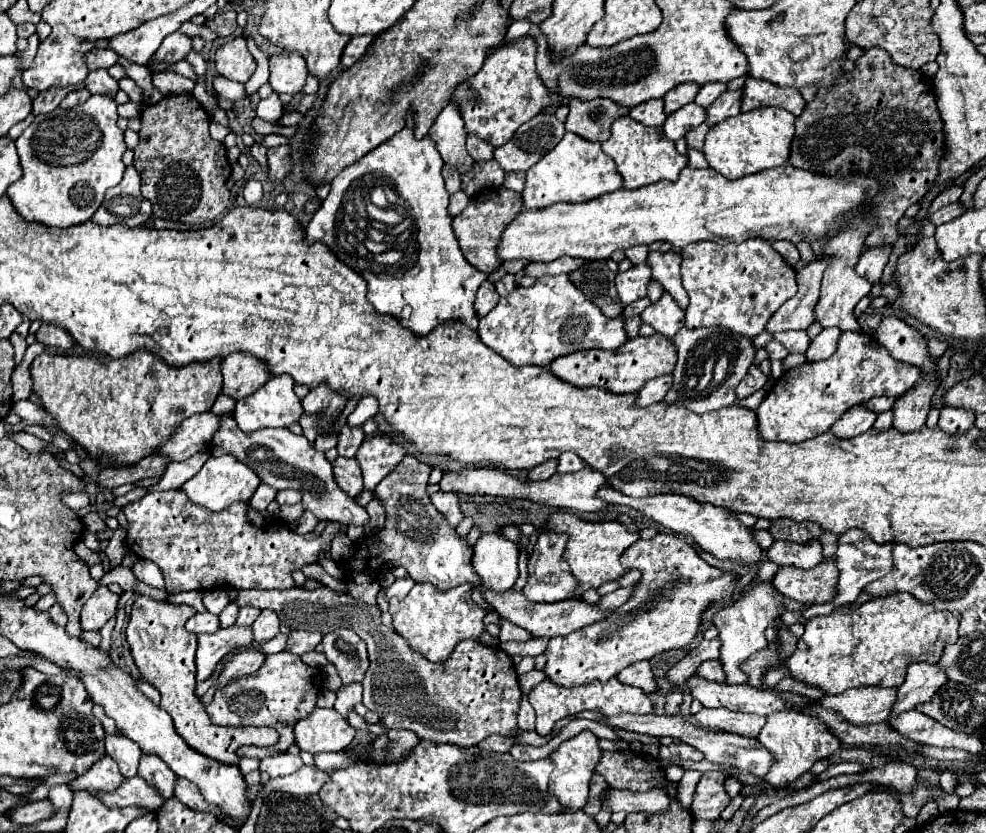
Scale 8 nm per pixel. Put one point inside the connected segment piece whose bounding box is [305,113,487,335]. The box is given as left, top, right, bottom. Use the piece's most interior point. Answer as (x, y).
(415, 272)

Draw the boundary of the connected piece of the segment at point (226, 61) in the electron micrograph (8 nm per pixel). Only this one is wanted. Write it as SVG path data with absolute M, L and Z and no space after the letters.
M235 37L215 53L217 71L237 83L247 83L249 77L255 73L255 59L247 49L247 41L243 37Z

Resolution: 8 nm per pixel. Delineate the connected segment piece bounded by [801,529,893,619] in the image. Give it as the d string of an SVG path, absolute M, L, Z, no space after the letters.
M847 531L845 535L839 537L839 543L837 543L837 569L839 569L839 581L837 581L837 597L833 601L827 601L827 603L821 603L821 605L813 605L809 609L805 609L801 615L803 619L811 619L815 615L827 615L831 613L833 609L841 607L841 605L847 605L847 603L853 603L859 593L863 591L865 585L869 585L871 581L875 579L881 579L883 575L887 575L893 567L893 555L891 555L893 547L887 543L887 545L879 545L879 543L873 543L873 539L869 539L869 535L865 535L863 531Z

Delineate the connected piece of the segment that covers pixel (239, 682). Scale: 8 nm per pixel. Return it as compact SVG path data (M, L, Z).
M275 653L267 655L263 667L251 675L229 681L225 687L219 687L213 695L213 701L207 705L207 713L213 725L223 727L273 727L279 733L279 741L271 747L241 747L237 753L241 757L265 759L269 755L277 755L279 751L287 751L293 745L293 727L303 715L309 715L315 709L315 701L319 691L323 689L323 669L309 667L301 661L299 655L293 653Z

